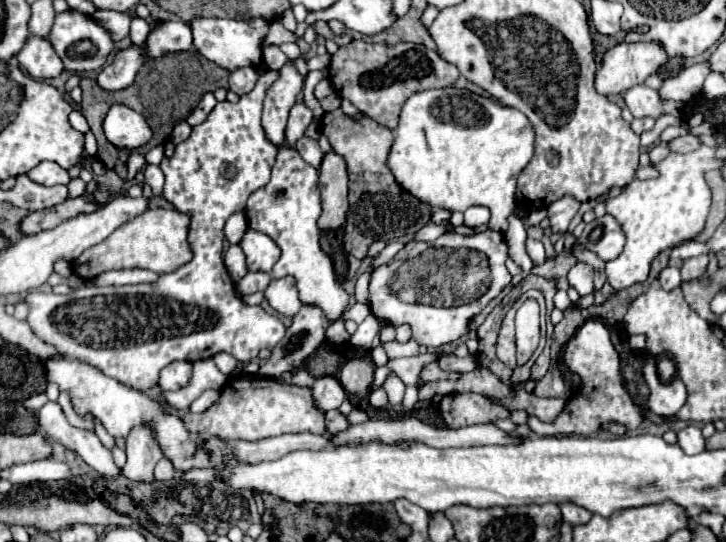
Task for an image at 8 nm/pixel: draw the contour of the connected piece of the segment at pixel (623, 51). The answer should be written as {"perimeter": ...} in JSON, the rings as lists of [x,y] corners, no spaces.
{"perimeter":[[[621,42],[613,48],[609,48],[601,60],[601,66],[595,74],[595,90],[603,96],[611,94],[623,94],[625,90],[643,84],[649,74],[655,74],[663,64],[667,62],[665,50],[655,42],[643,42],[643,44],[627,44]]]}

